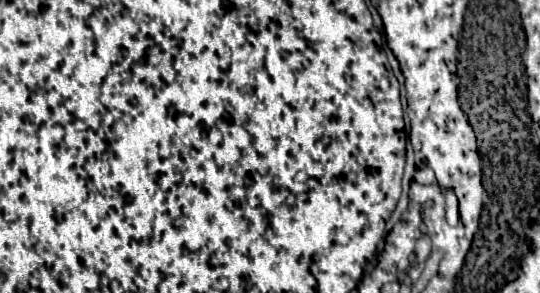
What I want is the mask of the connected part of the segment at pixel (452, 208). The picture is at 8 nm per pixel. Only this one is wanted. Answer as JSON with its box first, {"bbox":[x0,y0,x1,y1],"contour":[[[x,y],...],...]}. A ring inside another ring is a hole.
{"bbox":[443,189,459,225],"contour":[[[448,189],[443,190],[446,199],[445,218],[449,225],[457,225],[459,222],[458,200],[453,192]]]}

